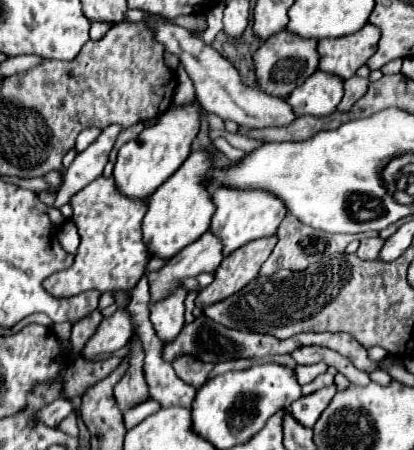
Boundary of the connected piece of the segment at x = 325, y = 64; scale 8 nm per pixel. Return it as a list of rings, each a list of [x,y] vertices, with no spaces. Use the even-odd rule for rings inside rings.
[[[367,23],[353,35],[341,39],[321,39],[317,45],[319,51],[319,71],[349,79],[355,71],[367,63],[367,59],[377,51],[379,29]]]

